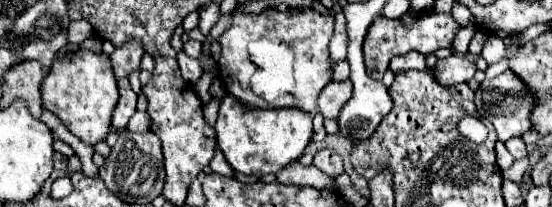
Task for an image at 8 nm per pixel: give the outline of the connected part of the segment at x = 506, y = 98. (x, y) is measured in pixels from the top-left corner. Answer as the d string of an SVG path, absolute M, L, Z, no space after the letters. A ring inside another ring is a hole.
M510 70L502 72L494 80L484 80L476 90L476 110L484 120L488 120L494 126L498 140L502 142L530 130L532 106L534 106L532 94L528 94L528 88L524 88L524 82L520 82Z

